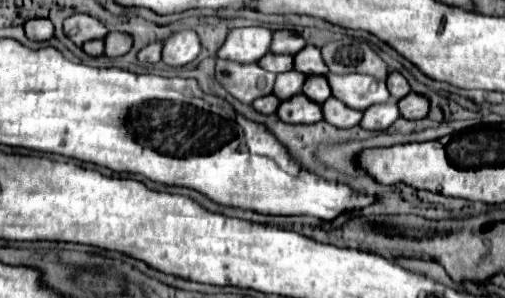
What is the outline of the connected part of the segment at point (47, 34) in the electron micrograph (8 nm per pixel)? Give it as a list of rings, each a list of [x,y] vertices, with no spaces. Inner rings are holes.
[[[29,19],[23,27],[31,41],[47,41],[53,37],[53,25],[49,19]]]

